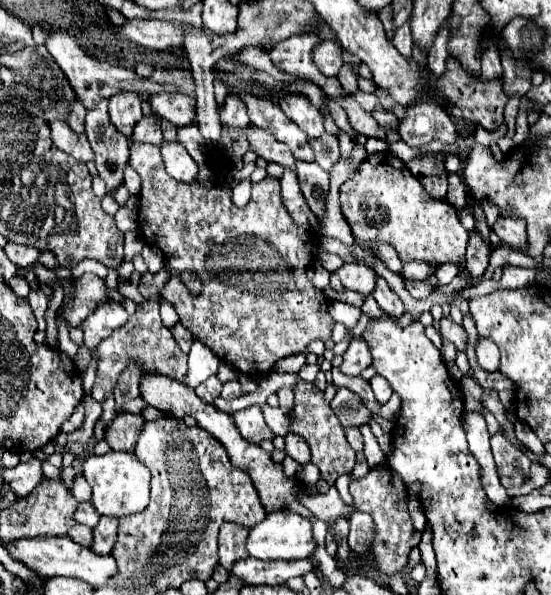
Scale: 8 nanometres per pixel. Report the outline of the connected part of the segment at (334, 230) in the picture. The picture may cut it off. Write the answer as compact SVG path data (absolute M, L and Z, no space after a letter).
M342 166L334 168L332 184L328 188L326 202L324 202L326 212L324 212L324 218L318 220L318 226L320 226L320 232L324 236L332 236L332 238L338 238L340 242L344 242L348 246L354 246L354 238L352 238L350 226L348 226L346 218L342 216L340 200L338 200L338 188L342 186L344 180L346 180L346 170L342 170Z

